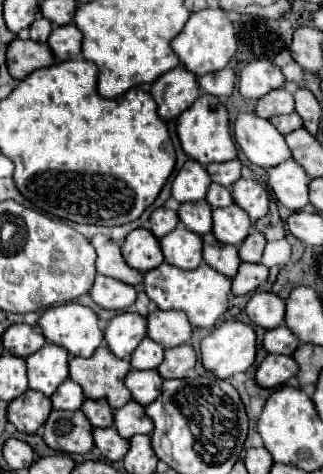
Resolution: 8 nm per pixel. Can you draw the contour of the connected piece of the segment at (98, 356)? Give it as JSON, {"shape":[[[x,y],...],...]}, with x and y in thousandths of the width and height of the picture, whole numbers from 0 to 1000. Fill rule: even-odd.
{"shape":[[[307,730],[276,755],[214,759],[214,797],[257,819],[269,840],[325,840],[362,865],[406,844],[399,823],[381,814],[381,793],[399,776],[393,759],[368,759],[325,730]]]}

